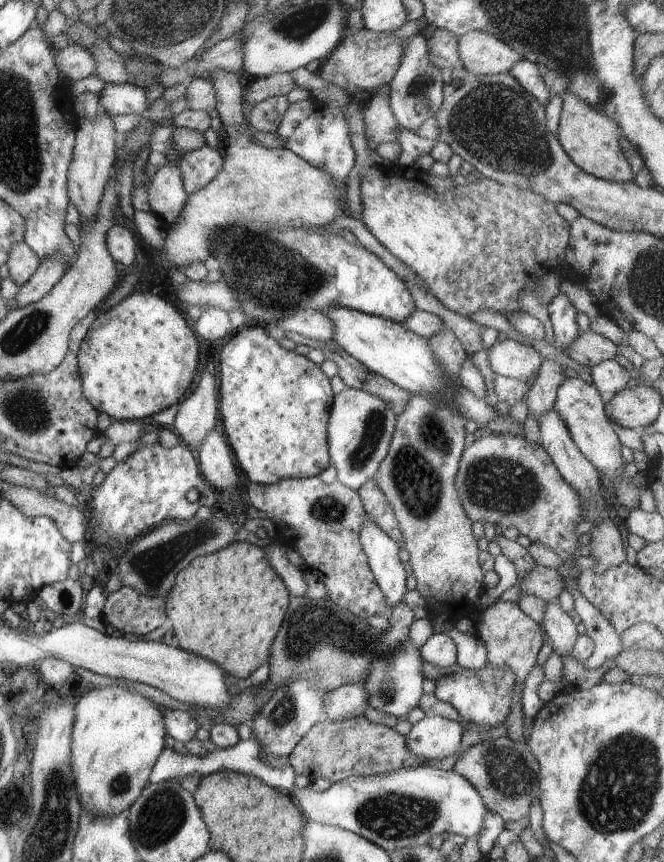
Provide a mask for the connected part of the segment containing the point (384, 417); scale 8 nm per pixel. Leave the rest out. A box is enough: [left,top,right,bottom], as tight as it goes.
[328,387,397,491]

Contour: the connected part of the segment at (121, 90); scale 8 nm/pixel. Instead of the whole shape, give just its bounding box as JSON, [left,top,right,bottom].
[98,83,146,120]

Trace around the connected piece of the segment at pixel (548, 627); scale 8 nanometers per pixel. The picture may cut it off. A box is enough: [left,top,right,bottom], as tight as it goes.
[541,600,579,659]

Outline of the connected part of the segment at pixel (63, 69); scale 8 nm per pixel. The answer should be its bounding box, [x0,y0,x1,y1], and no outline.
[55,44,96,81]

